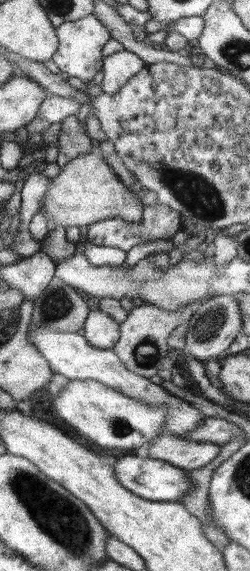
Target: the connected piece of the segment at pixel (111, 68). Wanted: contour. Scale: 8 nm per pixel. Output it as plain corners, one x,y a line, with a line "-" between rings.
129,50
117,51
102,59
102,71
105,74
101,83
102,90
109,95
117,93
132,79
146,63

